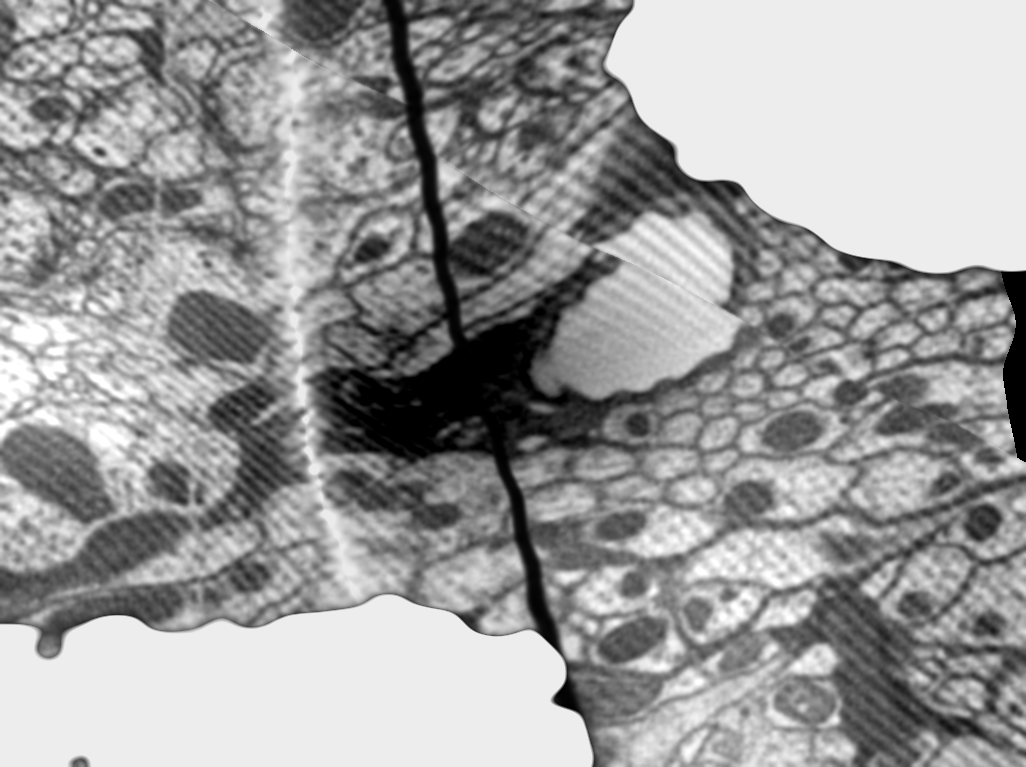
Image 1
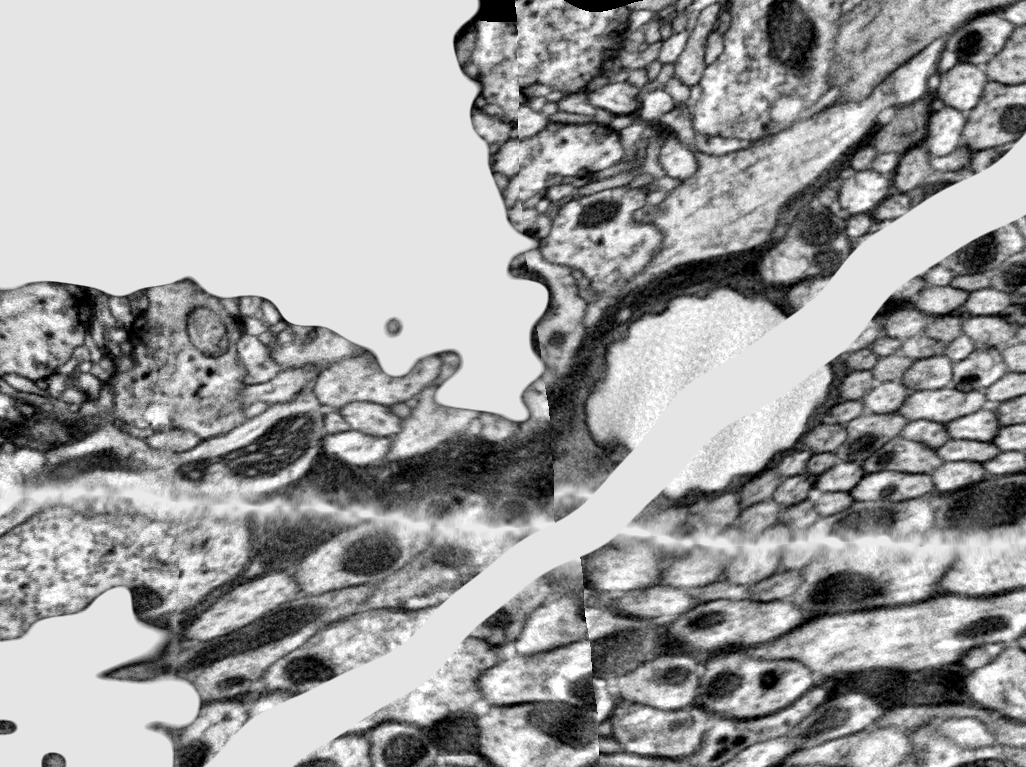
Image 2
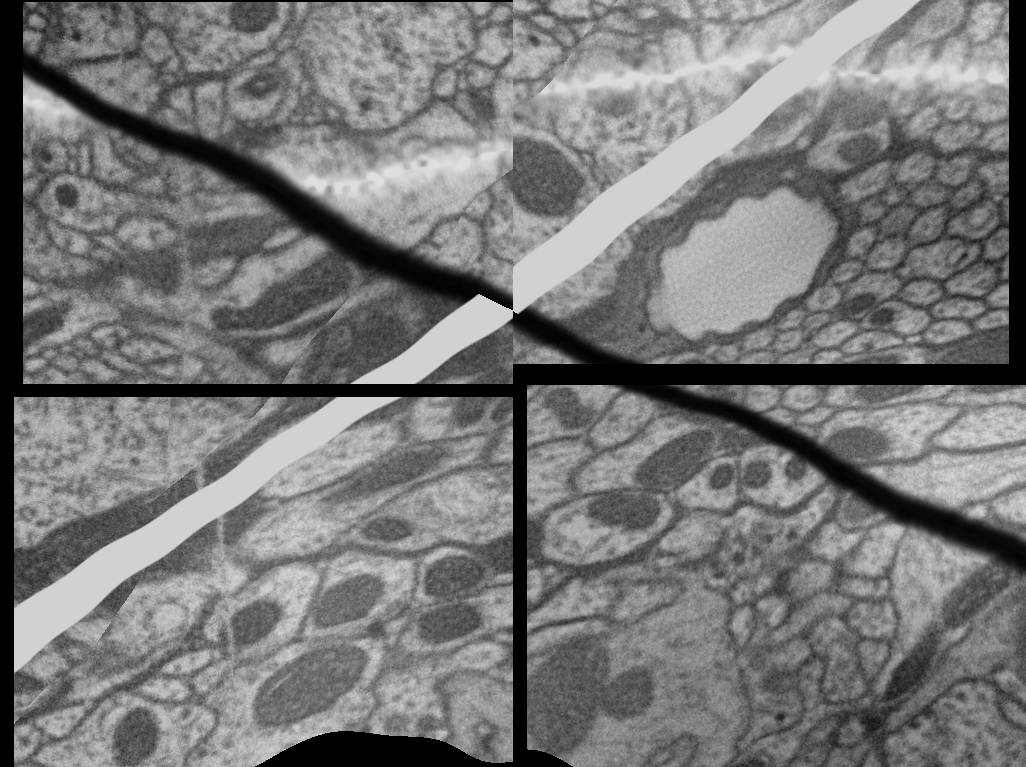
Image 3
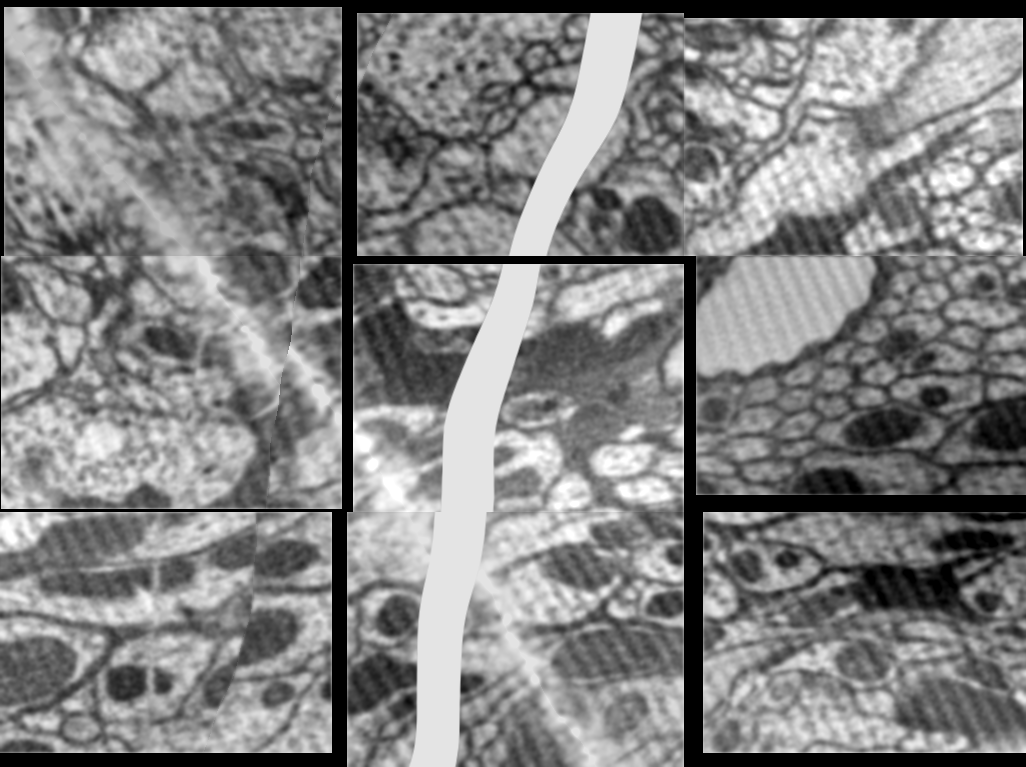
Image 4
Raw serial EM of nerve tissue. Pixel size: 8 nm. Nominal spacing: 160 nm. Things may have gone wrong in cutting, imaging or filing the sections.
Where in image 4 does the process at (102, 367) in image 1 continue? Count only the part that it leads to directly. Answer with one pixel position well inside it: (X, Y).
(139, 393)

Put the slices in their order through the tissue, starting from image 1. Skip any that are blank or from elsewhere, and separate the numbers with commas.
1, 4, 2, 3

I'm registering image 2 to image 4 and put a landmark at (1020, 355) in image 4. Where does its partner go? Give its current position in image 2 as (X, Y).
(960, 444)

